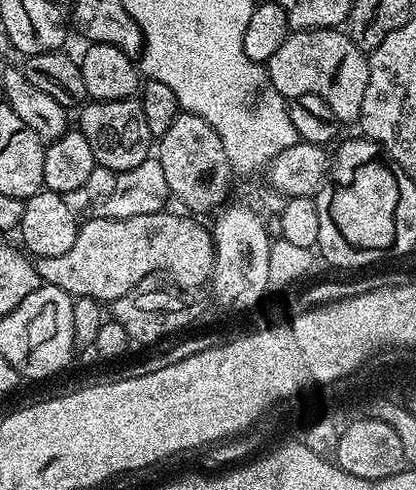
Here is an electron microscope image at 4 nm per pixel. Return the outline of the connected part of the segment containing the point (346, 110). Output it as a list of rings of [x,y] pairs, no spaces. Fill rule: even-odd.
[[[294,30],[283,45],[279,45],[275,57],[269,59],[267,70],[269,83],[278,96],[291,100],[300,95],[318,95],[331,105],[333,118],[342,124],[360,120],[369,80],[369,60],[344,30]]]

